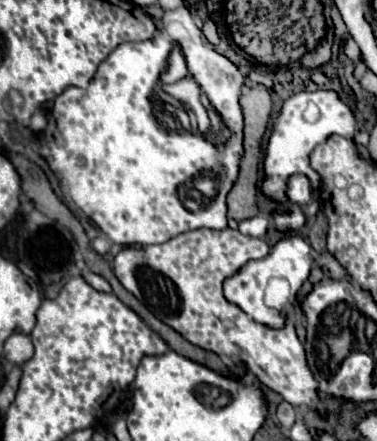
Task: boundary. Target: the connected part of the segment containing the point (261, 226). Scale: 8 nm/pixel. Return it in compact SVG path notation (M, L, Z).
M254 216L254 218L242 220L238 226L238 230L242 234L256 236L256 238L262 238L266 234L266 228L268 228L268 218L264 218L264 216Z

